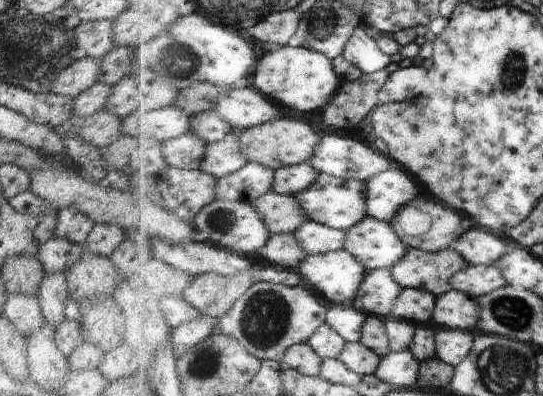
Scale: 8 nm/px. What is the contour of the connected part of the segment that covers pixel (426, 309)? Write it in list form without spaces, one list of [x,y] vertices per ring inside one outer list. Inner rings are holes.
[[[403,289],[398,296],[392,317],[408,320],[417,325],[431,325],[434,322],[438,298],[439,296],[430,290]]]

